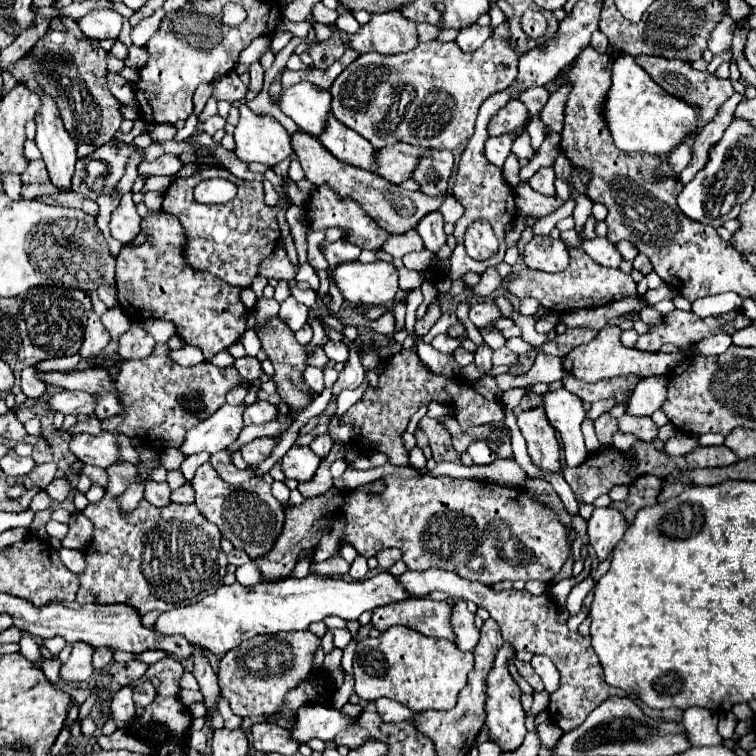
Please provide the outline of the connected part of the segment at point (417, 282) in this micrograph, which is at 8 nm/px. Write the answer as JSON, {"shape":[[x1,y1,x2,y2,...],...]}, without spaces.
{"shape":[[399,267,399,287,401,289,415,289,415,287,421,287,421,283,423,283,423,279,421,279,419,271]]}

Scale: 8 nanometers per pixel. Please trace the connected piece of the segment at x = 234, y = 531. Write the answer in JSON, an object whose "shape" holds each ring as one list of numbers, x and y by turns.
{"shape":[[207,461,195,471,191,487,195,489,195,505,199,507,203,517,215,523,221,535,231,541,235,549,245,551,251,561,257,561,273,549,277,537,283,531,285,507,273,497,271,487,261,477,253,477,251,481,241,485,229,485]]}

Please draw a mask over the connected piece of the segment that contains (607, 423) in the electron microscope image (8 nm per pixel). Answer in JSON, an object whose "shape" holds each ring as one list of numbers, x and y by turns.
{"shape":[[601,415,599,419,595,419,595,431,597,431,601,445,611,445,615,431,619,431,617,419,611,415]]}

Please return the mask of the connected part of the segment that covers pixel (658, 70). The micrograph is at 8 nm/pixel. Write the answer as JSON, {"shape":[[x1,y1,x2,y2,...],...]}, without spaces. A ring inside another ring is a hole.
{"shape":[[639,55,635,57,635,61,651,75,651,79,661,85,667,93,679,97,679,99,685,99,687,103,693,103,697,107,701,107,701,119,699,119,699,131,701,127,711,121,711,117,717,113,717,109,721,107,721,103,725,99,729,99,735,89,731,85,729,79,719,79,715,75,711,75,709,71,695,71,687,61,681,61,681,59,665,59,665,57,655,57,655,55]]}

